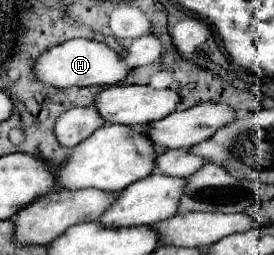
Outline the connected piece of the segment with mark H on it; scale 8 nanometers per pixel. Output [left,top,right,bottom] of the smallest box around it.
[34,38,130,90]

